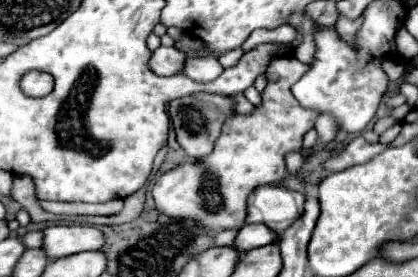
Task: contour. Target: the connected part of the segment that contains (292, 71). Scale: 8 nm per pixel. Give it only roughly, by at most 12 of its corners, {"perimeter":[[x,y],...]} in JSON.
{"perimeter":[[272,58],[262,106],[226,120],[212,154],[162,174],[160,212],[212,234],[242,228],[246,198],[282,180],[318,112]]}

